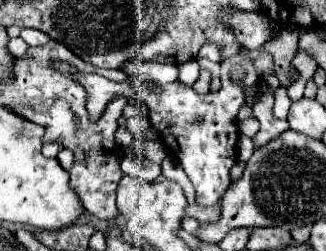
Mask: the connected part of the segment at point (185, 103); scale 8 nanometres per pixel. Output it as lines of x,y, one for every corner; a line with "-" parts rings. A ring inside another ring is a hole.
237,53
225,61
221,61
221,89
217,93
199,95
193,91
193,87
183,85
179,81
177,65
165,65
165,63
151,63
151,61
139,61
137,71
149,75
153,81
161,83
163,91
153,93
149,89
137,91
135,105
143,103
149,111
149,123
157,131
171,129
171,151
177,157
179,165
187,173
189,181
195,187
197,203
199,205
215,205
219,197
225,193
225,189
231,185
231,167
237,163
237,141
239,141
239,129
237,129
237,113
245,105
245,89
259,83
259,73
253,65
253,59
249,59
245,53
-
235,65
247,67
247,77
241,85
233,83
229,79
229,71

